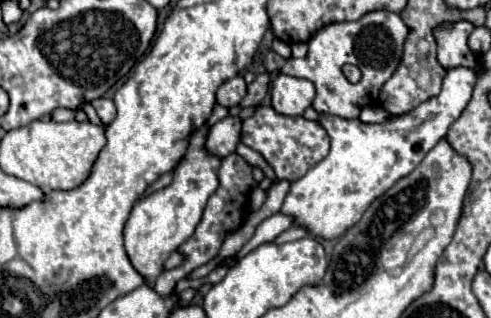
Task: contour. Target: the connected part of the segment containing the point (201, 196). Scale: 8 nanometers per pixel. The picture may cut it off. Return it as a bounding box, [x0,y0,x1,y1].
[124,128,220,286]

